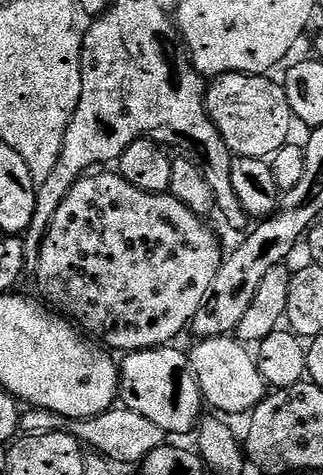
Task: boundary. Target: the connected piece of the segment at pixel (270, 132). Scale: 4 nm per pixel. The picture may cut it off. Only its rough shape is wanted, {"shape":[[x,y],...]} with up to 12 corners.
{"shape":[[221,75],[208,115],[233,156],[271,160],[293,138],[283,86]]}

